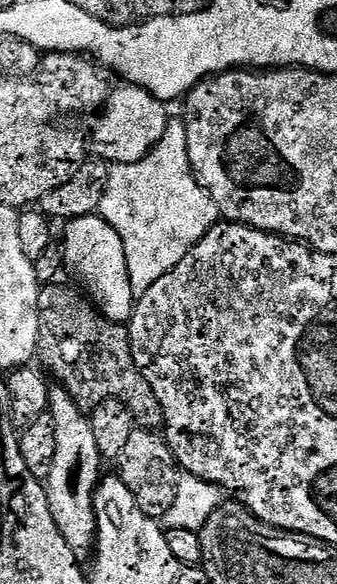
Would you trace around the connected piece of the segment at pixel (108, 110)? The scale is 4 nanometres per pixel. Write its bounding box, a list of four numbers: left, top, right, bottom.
[88,87,168,165]

